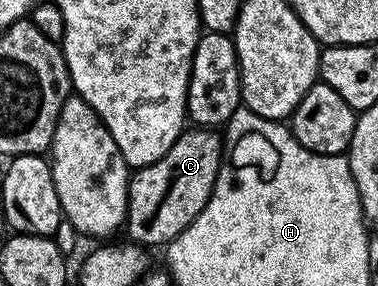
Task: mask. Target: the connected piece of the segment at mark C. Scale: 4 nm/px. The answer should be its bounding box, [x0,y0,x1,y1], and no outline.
[124,128,224,248]

